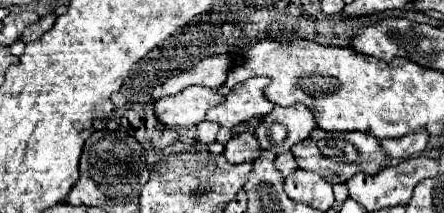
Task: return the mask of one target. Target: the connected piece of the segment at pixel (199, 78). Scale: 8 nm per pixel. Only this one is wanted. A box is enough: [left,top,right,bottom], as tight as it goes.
[159,53,235,97]

